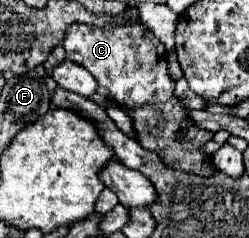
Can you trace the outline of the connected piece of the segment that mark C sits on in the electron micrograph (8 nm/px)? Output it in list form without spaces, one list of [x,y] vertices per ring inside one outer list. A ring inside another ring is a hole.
[[[142,21],[124,25],[112,23],[106,27],[72,23],[68,25],[62,43],[66,49],[66,57],[86,67],[98,81],[98,87],[102,87],[118,105],[130,111],[138,141],[144,149],[156,151],[162,161],[174,169],[204,177],[216,171],[210,157],[200,151],[200,147],[210,141],[214,133],[200,129],[184,119],[188,109],[174,97],[174,81],[168,77],[166,71],[166,49]],[[180,129],[186,131],[186,141],[176,139],[176,133]]]

